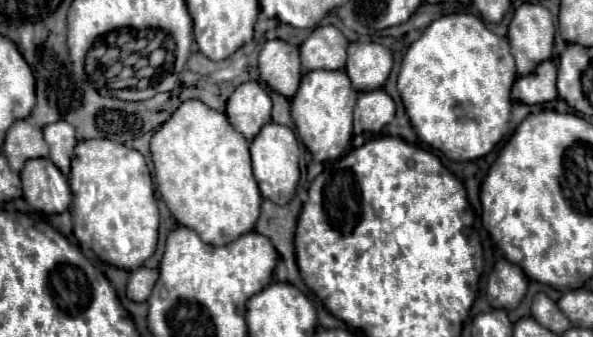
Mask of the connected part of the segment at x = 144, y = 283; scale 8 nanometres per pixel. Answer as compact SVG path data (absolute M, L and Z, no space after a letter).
M136 268L128 280L128 298L134 302L146 302L154 284L158 280L158 270L152 268Z

